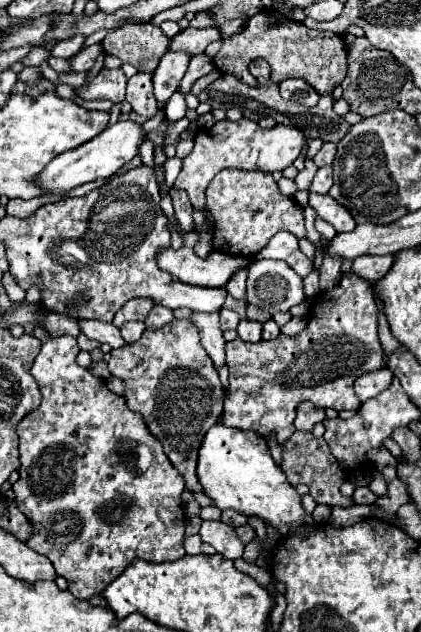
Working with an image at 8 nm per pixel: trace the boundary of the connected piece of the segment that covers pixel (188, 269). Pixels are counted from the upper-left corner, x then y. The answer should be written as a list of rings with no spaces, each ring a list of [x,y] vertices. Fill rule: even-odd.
[[[161,248],[157,254],[157,266],[173,278],[193,286],[219,286],[223,288],[237,268],[247,268],[251,260],[243,256],[225,256],[223,252],[211,252],[207,258],[199,258],[193,248]]]

